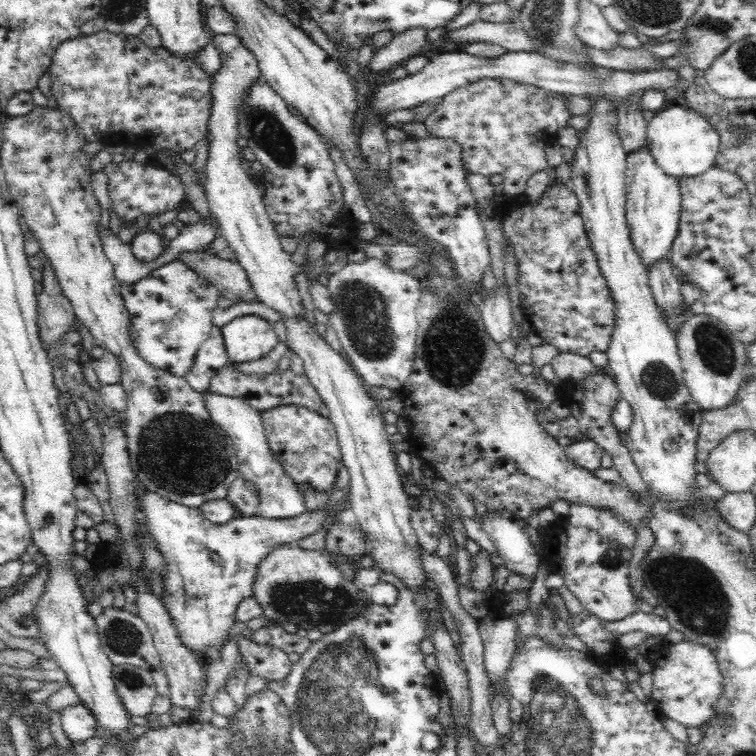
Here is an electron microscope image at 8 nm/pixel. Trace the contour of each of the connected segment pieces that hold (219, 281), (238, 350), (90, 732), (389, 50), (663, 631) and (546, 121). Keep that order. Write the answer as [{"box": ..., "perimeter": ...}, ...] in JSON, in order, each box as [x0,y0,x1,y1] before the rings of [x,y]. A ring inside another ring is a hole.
[{"box":[176,251,260,303],"perimeter":[[[204,251],[182,253],[176,260],[182,261],[188,268],[208,279],[218,289],[221,298],[236,303],[260,302],[246,271],[239,263],[209,255]]]},{"box":[221,315,279,363],"perimeter":[[[248,315],[234,318],[221,326],[229,360],[236,363],[250,362],[268,354],[279,342],[273,323]]]},{"box":[60,700,97,744],"perimeter":[[[80,700],[78,704],[66,708],[60,714],[64,732],[72,744],[95,736],[97,719]]]},{"box":[366,27,427,74],"perimeter":[[[426,27],[407,28],[397,35],[394,35],[392,40],[384,47],[380,47],[374,53],[369,61],[366,72],[379,74],[380,72],[390,72],[397,67],[402,60],[408,60],[413,57],[418,49],[427,42]]]},{"box":[603,611,671,636],"perimeter":[[[636,611],[634,614],[617,620],[616,622],[603,622],[603,627],[612,634],[626,634],[636,630],[649,636],[664,636],[671,630],[670,623],[660,615]]]},{"box":[423,78,573,198],"perimeter":[[[482,78],[478,83],[462,86],[443,96],[435,110],[423,121],[428,134],[455,140],[461,146],[464,165],[473,174],[492,177],[496,174],[504,177],[506,196],[524,198],[527,181],[537,172],[548,167],[545,148],[556,142],[556,132],[569,130],[568,119],[573,116],[566,108],[564,94],[554,94],[531,84],[522,84],[505,78]]]}]

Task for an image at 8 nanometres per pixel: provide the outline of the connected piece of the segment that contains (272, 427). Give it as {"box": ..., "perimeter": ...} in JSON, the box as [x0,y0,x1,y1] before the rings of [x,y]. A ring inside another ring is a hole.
{"box":[260,405,343,490],"perimeter":[[[296,405],[275,406],[261,411],[260,416],[271,452],[294,482],[300,487],[309,485],[316,490],[328,490],[334,486],[337,464],[343,458],[337,432],[330,418]]]}

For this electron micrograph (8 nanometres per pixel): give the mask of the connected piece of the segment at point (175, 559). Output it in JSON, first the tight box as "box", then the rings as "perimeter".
{"box":[137,489,326,662],"perimeter":[[[145,489],[137,497],[139,514],[146,517],[146,529],[152,535],[154,545],[158,547],[164,561],[166,561],[166,576],[164,576],[164,599],[172,623],[183,646],[186,646],[195,657],[202,662],[207,662],[207,650],[216,647],[221,650],[225,646],[229,631],[235,623],[235,610],[243,598],[253,596],[254,578],[258,564],[278,546],[298,543],[302,538],[318,532],[326,522],[326,508],[304,513],[287,519],[264,518],[258,515],[251,517],[232,517],[228,522],[216,524],[208,520],[200,507],[184,506],[172,500],[166,501],[159,494]]]}

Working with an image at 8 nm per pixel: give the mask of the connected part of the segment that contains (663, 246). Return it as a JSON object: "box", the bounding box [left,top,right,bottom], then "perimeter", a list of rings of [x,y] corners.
{"box":[625,146,681,270],"perimeter":[[[646,146],[627,154],[625,184],[625,216],[628,229],[636,253],[640,255],[644,267],[648,270],[653,262],[670,254],[670,246],[678,234],[681,214],[679,180],[665,174],[662,168],[656,165],[650,149]]]}

